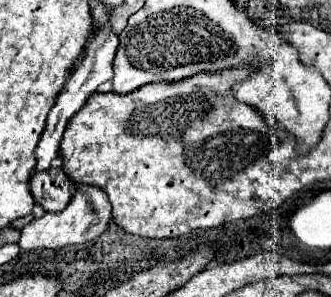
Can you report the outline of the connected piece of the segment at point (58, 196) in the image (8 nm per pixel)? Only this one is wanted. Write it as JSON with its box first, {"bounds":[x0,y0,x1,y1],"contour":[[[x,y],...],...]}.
{"bounds":[30,168,72,212],"contour":[[[48,168],[30,176],[30,192],[46,212],[64,210],[72,198],[70,180],[62,168]]]}

